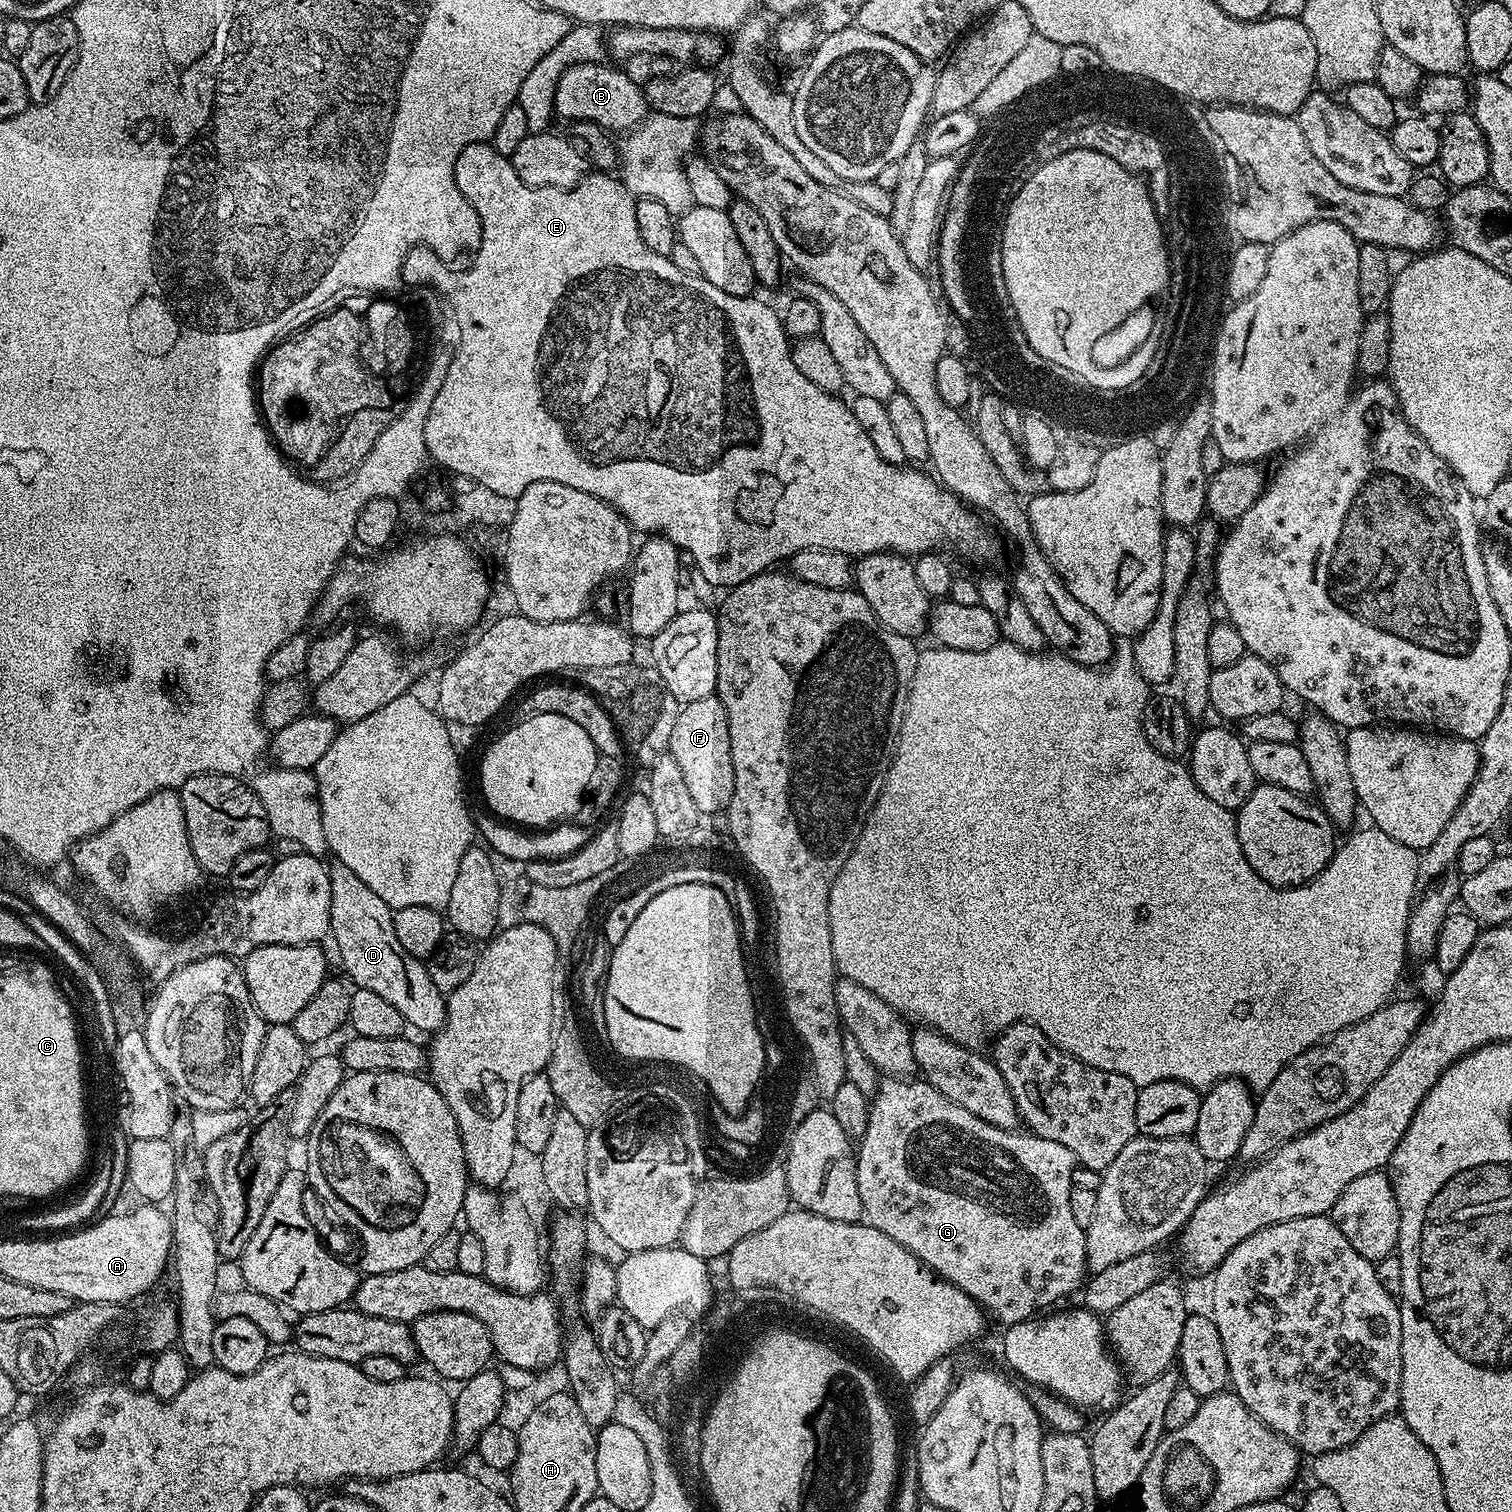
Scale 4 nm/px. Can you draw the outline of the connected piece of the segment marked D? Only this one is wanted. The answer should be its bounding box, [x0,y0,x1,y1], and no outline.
[327,862,448,1034]

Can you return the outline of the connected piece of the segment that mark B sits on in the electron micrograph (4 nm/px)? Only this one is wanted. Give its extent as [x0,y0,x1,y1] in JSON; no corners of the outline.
[552,62,650,134]

